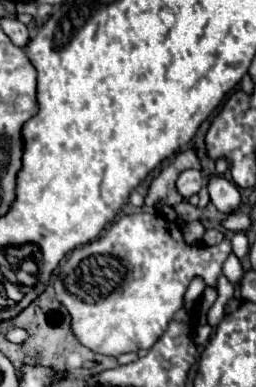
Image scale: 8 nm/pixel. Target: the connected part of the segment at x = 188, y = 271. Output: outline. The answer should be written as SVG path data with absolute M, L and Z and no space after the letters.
M151 211L133 213L115 221L101 237L69 253L67 261L57 269L59 277L53 279L55 299L69 311L71 331L77 337L77 341L93 353L117 357L129 351L151 349L157 343L157 339L165 333L167 323L183 305L183 295L191 279L195 275L201 275L207 285L217 285L217 277L221 275L223 261L229 253L229 239L223 239L223 243L213 247L187 245L177 223L169 223L163 215Z

